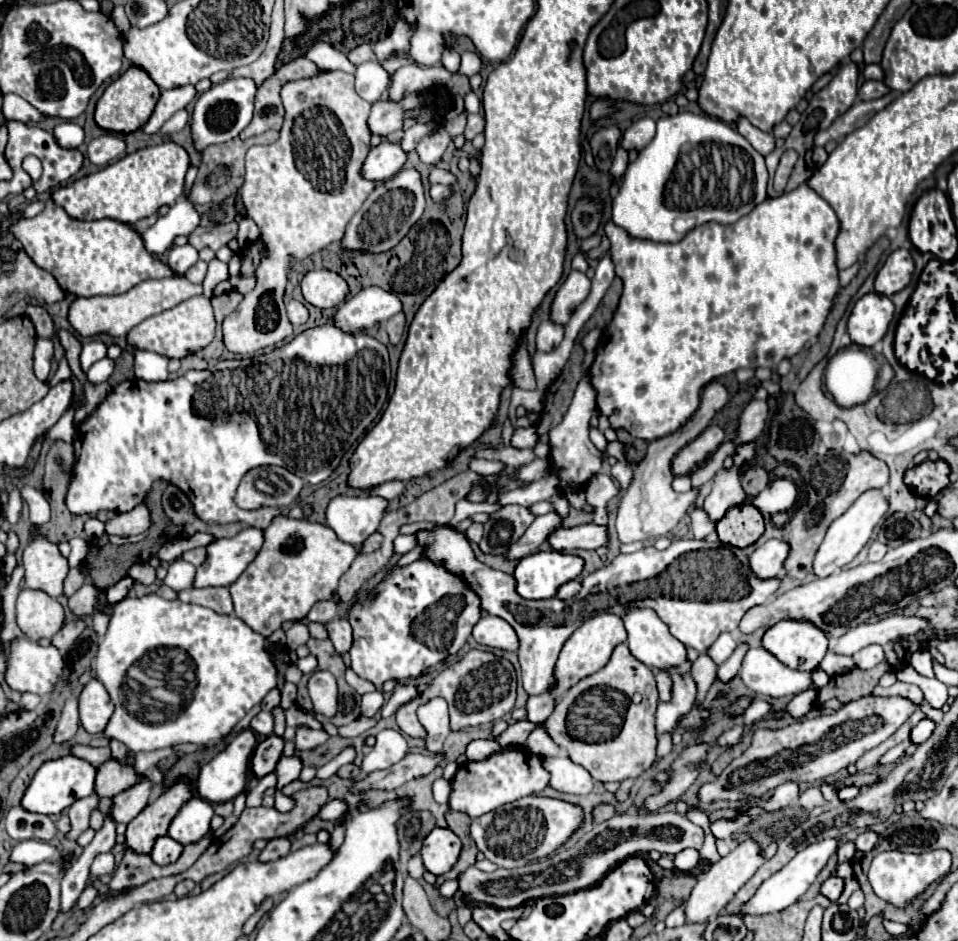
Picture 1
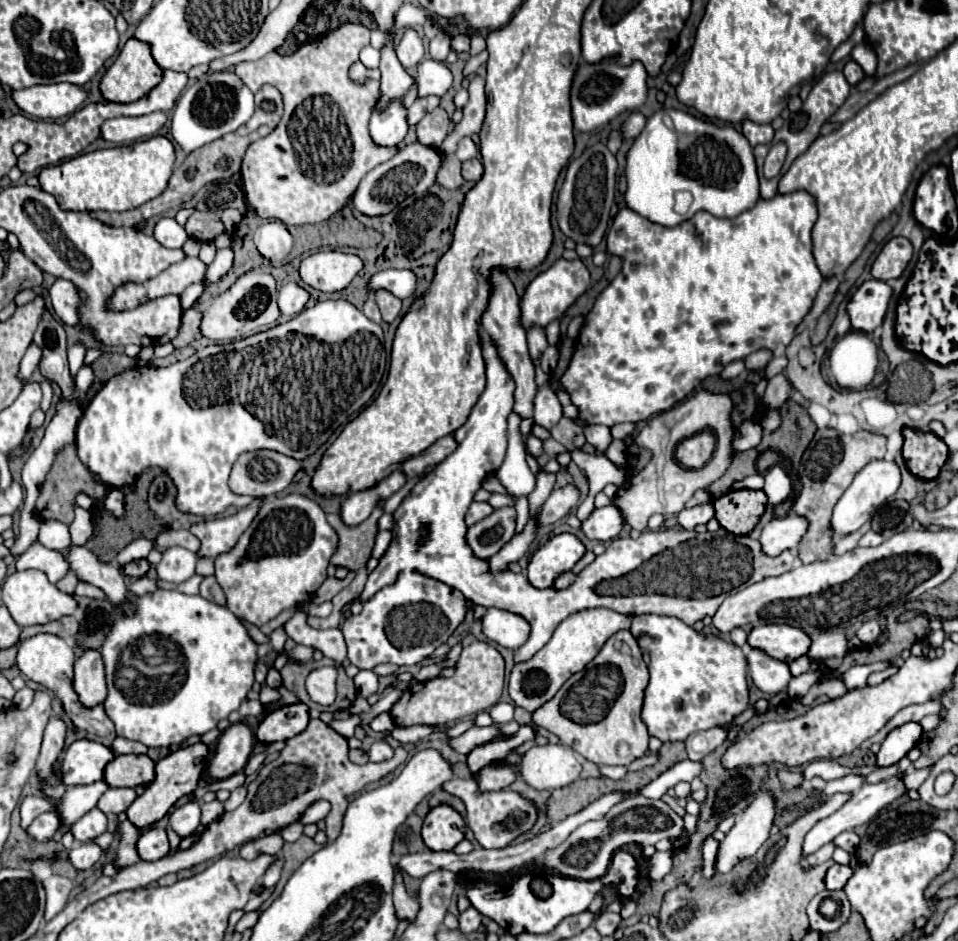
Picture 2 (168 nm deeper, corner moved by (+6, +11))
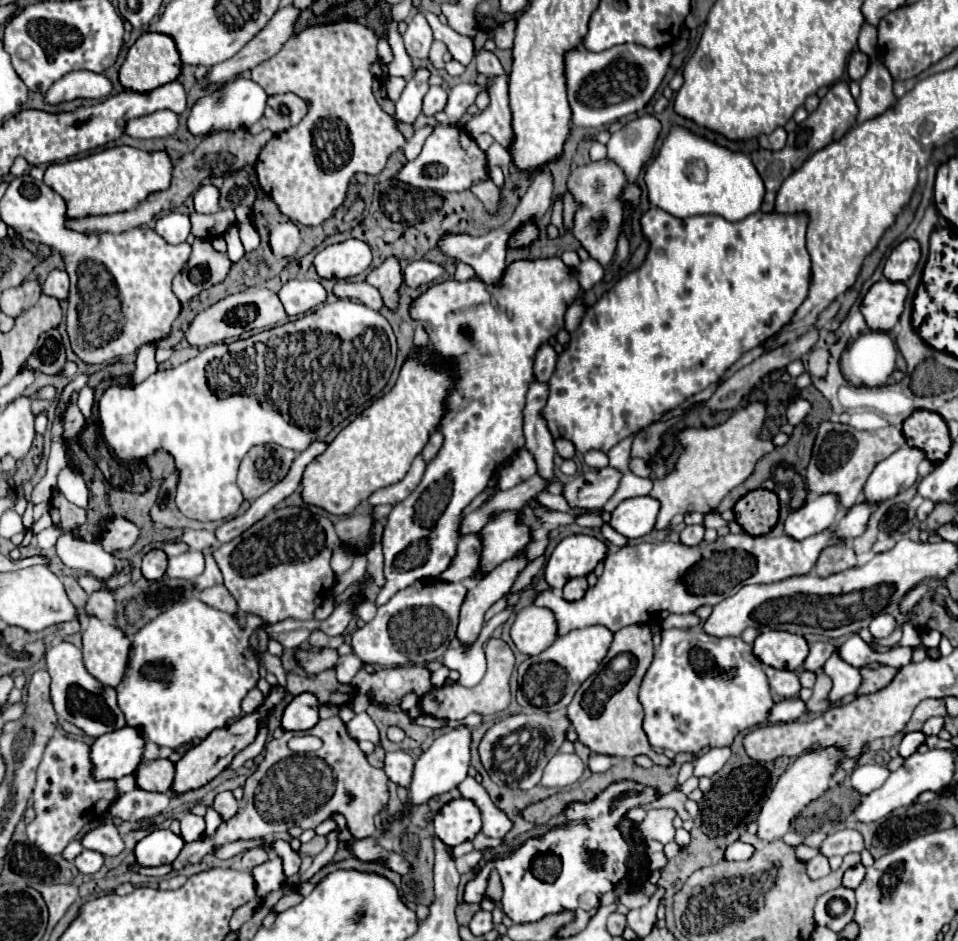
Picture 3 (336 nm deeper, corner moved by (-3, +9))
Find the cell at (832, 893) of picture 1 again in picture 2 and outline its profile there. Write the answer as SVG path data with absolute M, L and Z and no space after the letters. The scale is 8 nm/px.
M833 865L825 877L827 889L843 889L845 883L851 879L851 875L853 875L853 869L849 865Z

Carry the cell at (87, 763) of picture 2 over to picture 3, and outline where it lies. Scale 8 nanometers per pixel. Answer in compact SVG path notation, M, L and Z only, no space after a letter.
M122 727L118 731L98 737L90 747L92 761L92 779L120 779L134 773L142 761L144 741L140 733L132 727Z

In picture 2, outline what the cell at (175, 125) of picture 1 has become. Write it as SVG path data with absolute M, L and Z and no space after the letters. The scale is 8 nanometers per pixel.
M155 111L141 117L115 117L103 123L101 137L113 143L149 139L157 135L157 131L163 127L165 121L167 121L167 115L163 111Z

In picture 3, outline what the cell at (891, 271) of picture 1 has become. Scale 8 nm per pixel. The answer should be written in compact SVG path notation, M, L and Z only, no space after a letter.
M906 239L900 245L896 245L886 259L884 265L884 277L890 281L904 283L916 269L916 263L920 259L920 245L916 239Z

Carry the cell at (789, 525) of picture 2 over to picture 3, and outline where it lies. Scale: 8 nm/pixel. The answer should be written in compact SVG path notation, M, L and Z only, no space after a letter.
M808 495L806 503L786 517L784 535L792 537L794 541L802 541L806 537L812 537L830 529L836 517L838 517L836 497Z

